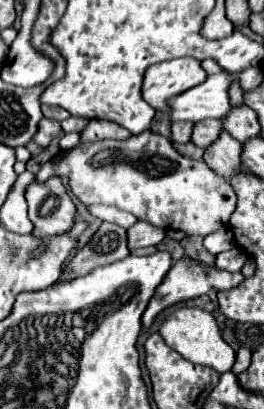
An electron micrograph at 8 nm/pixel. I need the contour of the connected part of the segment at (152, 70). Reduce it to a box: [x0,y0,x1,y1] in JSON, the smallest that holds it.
[142,56,206,110]

